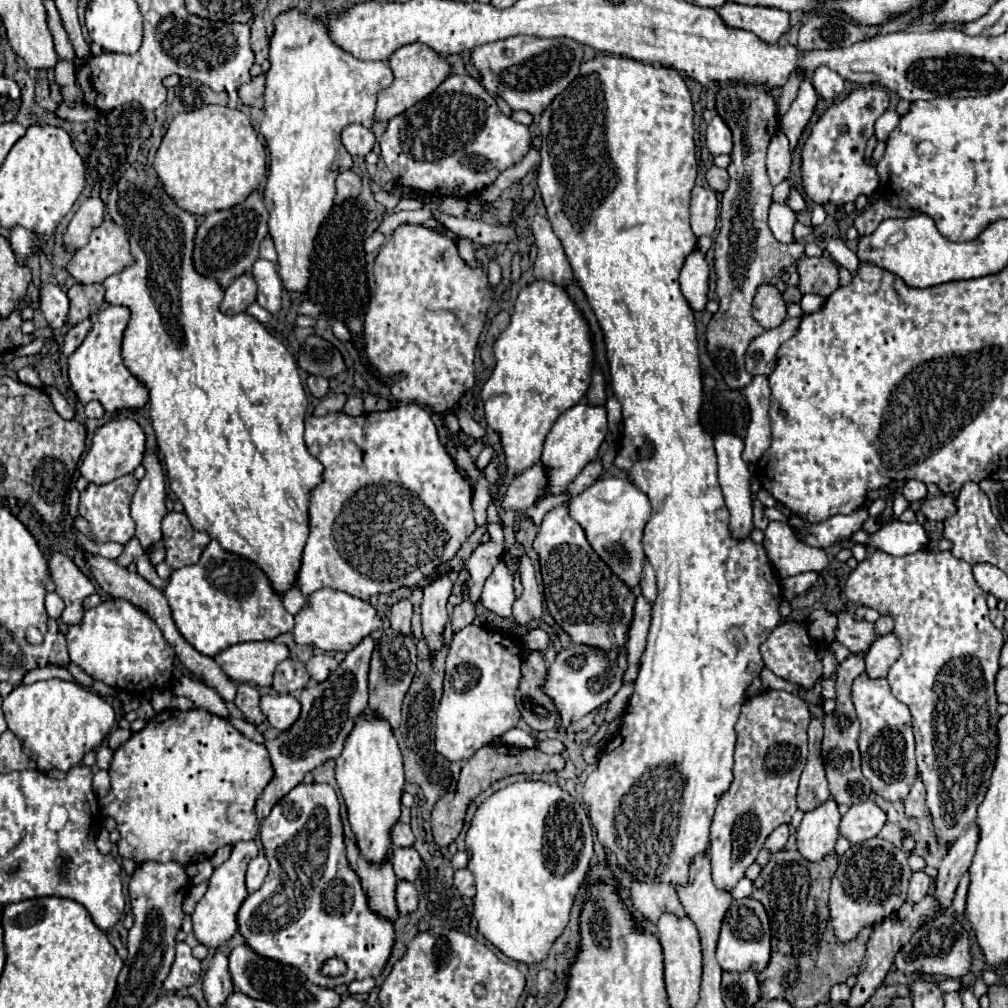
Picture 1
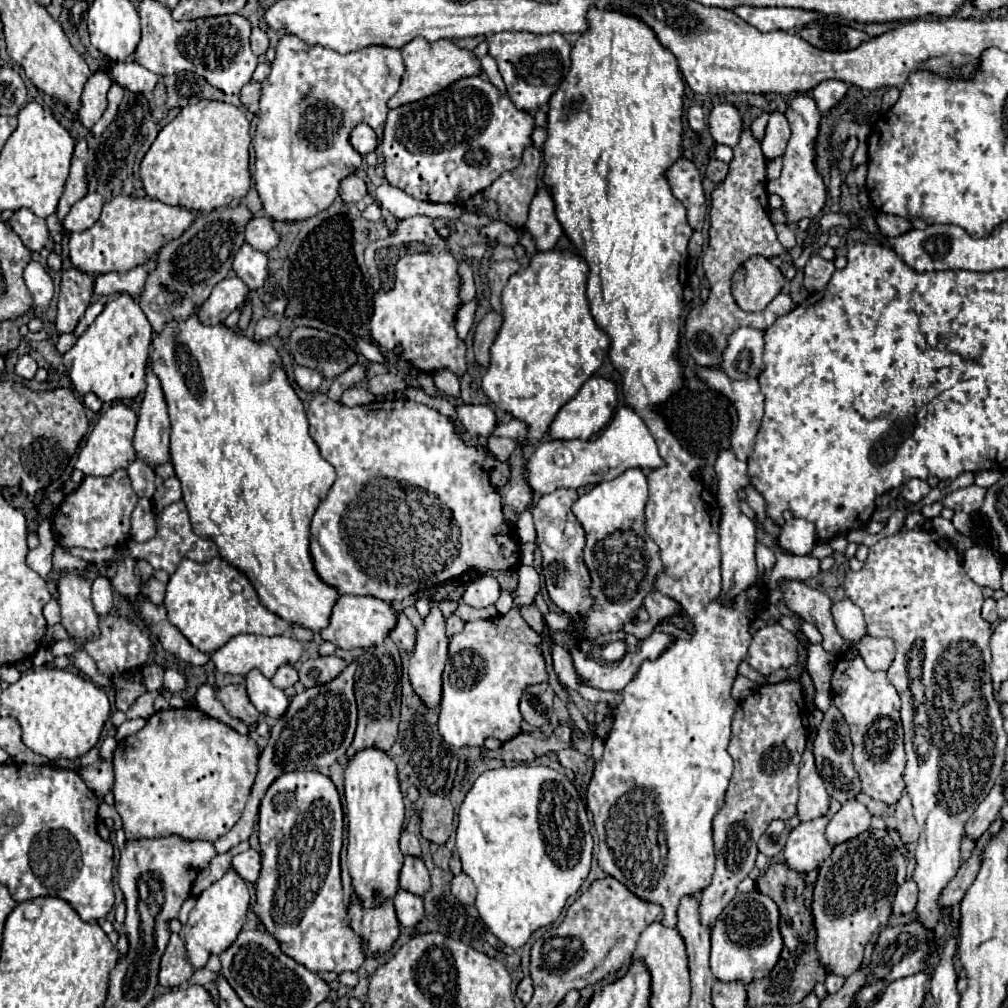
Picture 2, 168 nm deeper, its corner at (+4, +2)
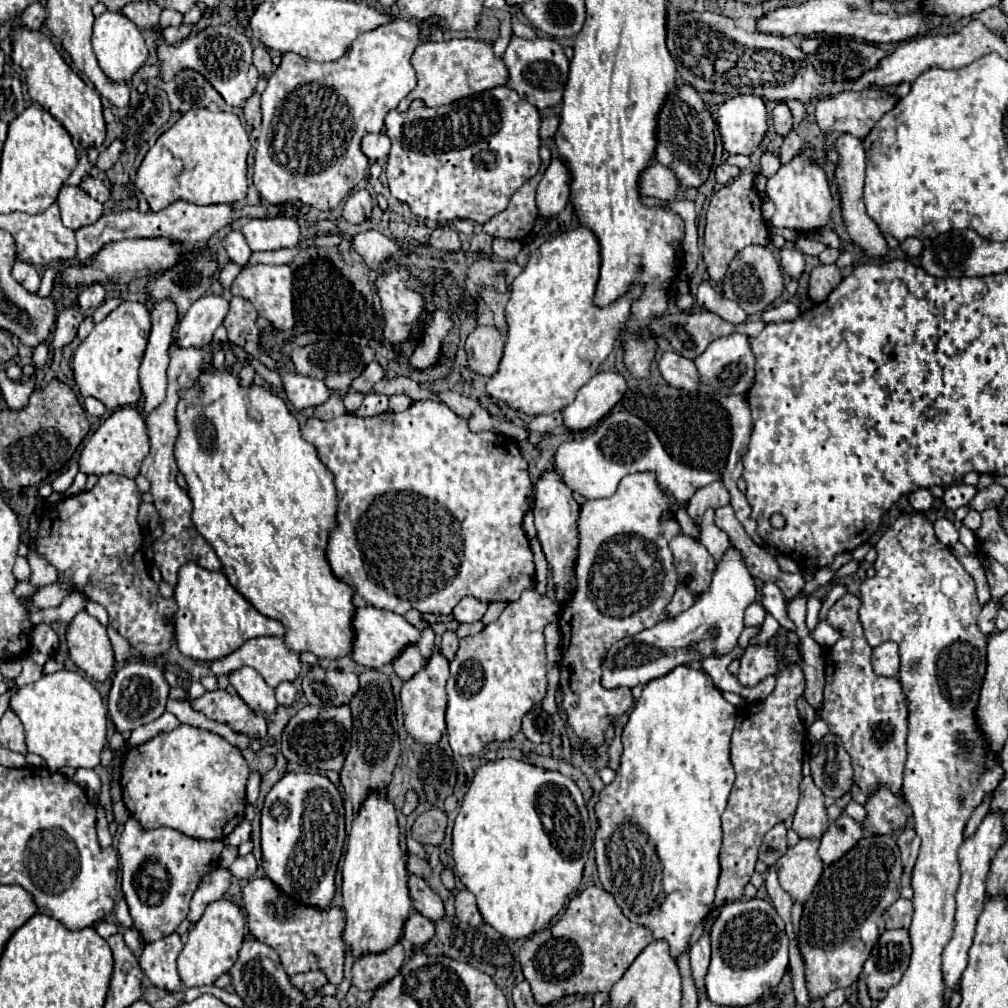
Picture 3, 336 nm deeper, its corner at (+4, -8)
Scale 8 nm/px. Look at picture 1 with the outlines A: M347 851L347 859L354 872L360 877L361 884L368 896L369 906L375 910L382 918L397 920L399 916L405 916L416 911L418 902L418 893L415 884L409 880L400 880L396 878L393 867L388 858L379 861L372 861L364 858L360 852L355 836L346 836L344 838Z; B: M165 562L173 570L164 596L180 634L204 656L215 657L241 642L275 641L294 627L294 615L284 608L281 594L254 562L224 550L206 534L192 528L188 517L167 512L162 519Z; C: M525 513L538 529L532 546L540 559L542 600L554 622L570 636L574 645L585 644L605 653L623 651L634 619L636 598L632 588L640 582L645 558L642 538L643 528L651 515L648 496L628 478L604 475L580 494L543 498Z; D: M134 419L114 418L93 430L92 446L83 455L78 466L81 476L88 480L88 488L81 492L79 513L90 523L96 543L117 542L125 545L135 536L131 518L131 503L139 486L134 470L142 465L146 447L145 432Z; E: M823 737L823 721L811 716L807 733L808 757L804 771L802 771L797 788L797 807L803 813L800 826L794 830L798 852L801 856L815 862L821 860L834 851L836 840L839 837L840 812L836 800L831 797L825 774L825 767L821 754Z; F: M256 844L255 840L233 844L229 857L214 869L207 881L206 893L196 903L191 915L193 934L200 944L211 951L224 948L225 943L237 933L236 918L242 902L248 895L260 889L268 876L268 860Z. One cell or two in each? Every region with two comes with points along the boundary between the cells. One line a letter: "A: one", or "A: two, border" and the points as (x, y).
A: two, border (398, 881), (395, 886), (394, 901), (400, 915)
B: two, border (211, 539), (194, 563), (177, 567), (173, 571)
C: two, border (538, 529), (541, 519), (551, 509), (563, 504), (584, 532), (593, 551), (631, 589)
D: two, border (133, 473), (120, 475), (106, 483), (89, 483)
E: two, border (830, 797), (816, 807), (803, 813)
F: two, border (261, 852), (247, 864), (244, 885), (249, 894)

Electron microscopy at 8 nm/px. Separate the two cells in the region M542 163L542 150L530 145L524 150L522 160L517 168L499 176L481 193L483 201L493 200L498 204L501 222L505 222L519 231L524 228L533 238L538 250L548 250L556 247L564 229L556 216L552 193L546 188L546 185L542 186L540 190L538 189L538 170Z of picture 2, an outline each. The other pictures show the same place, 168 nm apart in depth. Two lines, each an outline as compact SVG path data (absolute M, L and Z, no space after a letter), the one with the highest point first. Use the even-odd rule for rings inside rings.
M530 145L524 150L522 160L517 168L499 176L492 185L481 192L483 201L493 200L498 204L498 214L501 222L505 222L519 231L525 226L532 198L538 190L538 170L542 163L542 150Z
M546 185L538 189L532 198L528 220L523 228L531 235L538 250L556 247L562 237L564 229L556 216L552 193Z

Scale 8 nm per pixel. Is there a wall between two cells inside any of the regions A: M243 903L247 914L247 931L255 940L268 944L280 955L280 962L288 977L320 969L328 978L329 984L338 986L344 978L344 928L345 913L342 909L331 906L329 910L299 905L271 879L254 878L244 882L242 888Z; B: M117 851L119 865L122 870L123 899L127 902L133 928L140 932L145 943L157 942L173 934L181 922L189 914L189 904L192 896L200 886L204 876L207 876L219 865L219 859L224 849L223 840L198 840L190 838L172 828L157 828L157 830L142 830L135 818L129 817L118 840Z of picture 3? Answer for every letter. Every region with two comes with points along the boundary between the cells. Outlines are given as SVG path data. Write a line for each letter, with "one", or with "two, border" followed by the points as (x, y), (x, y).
A: one
B: one

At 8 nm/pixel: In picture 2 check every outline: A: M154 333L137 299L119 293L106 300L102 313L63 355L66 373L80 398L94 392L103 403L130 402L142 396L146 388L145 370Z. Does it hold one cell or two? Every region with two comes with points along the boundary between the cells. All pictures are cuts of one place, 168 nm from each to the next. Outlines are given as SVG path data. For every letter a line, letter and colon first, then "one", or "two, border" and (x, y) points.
A: one

